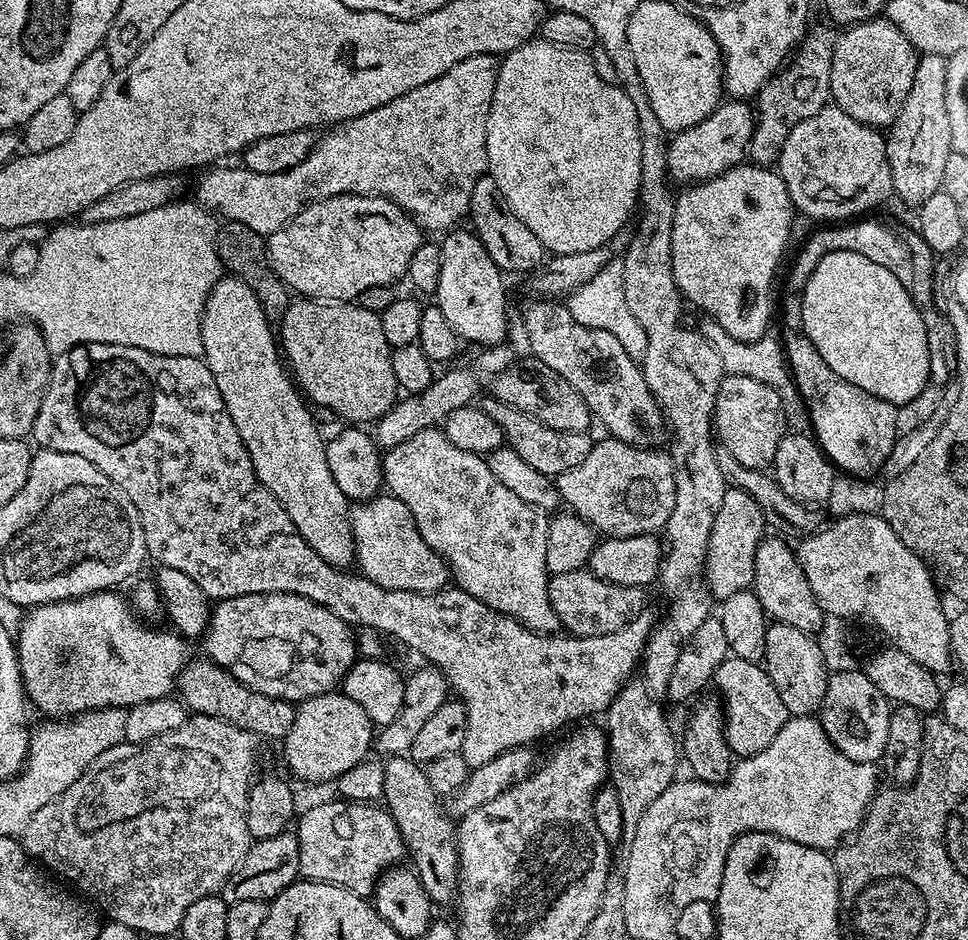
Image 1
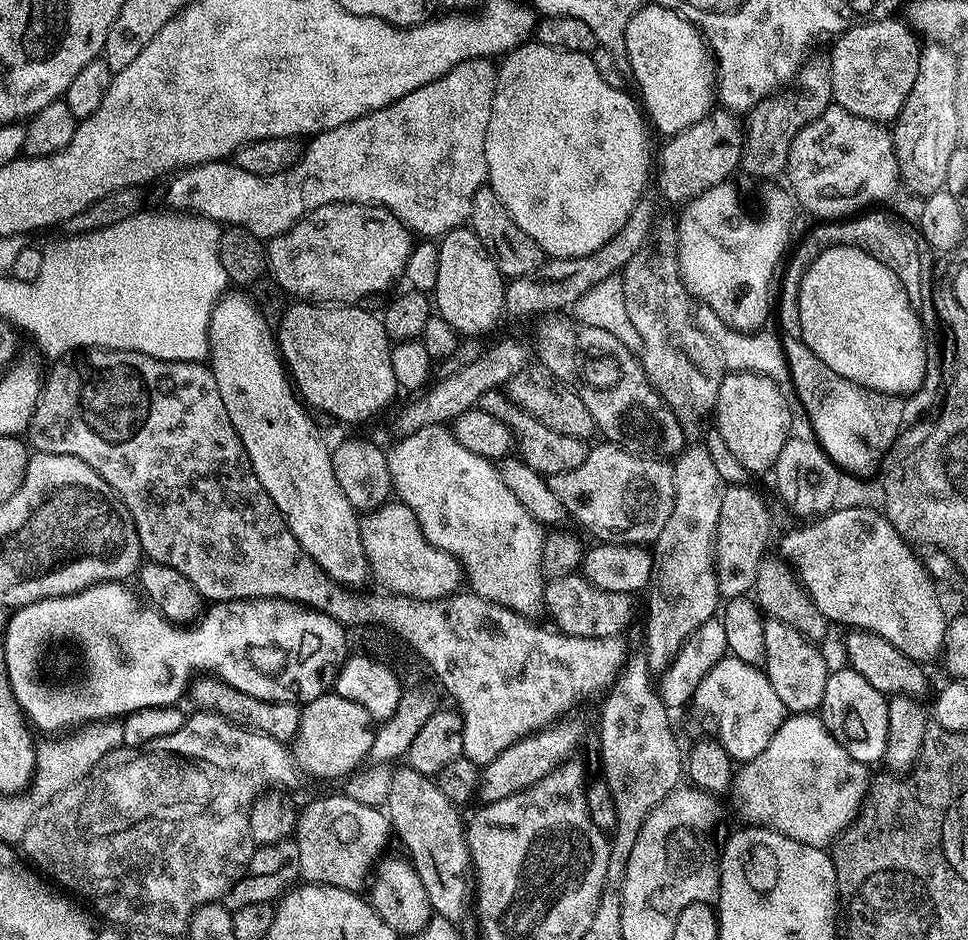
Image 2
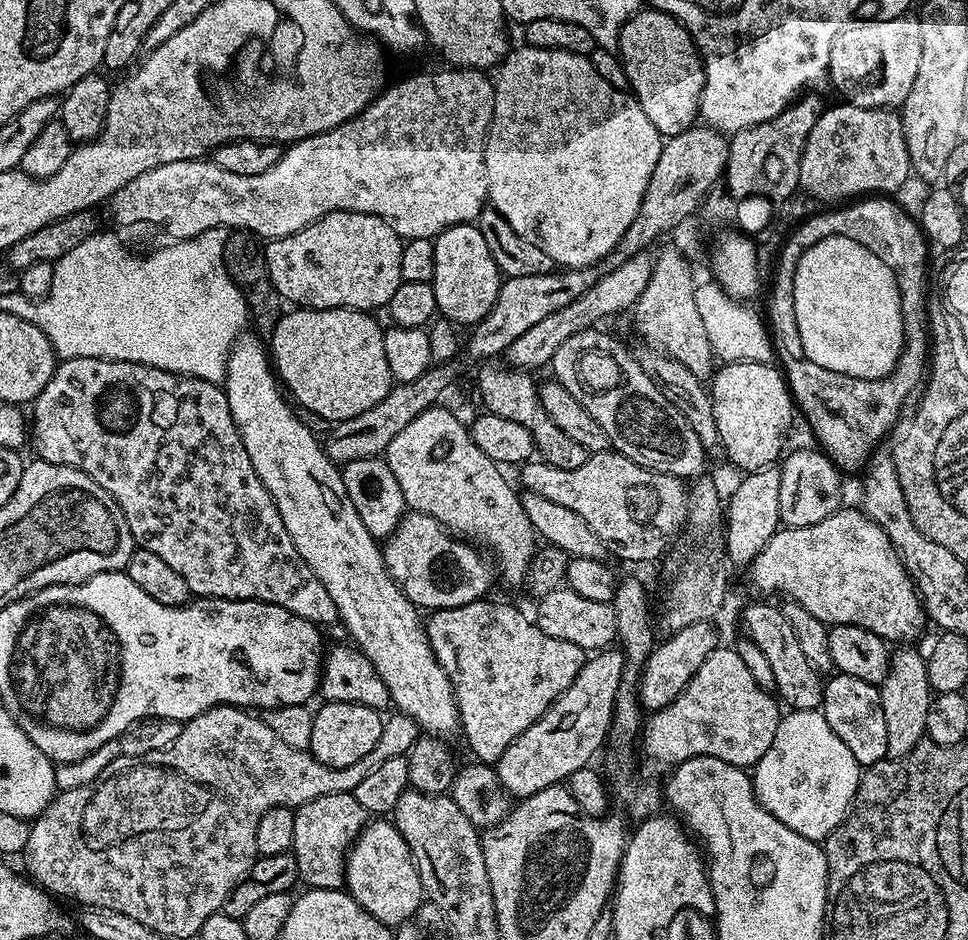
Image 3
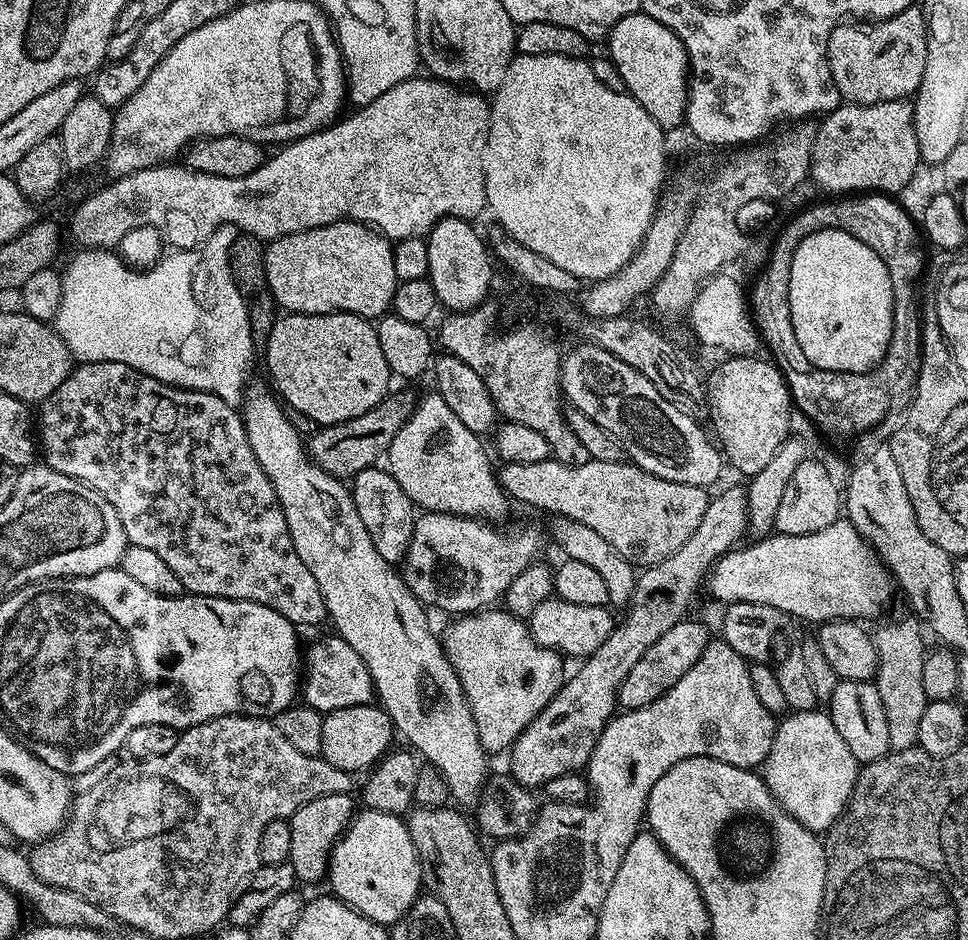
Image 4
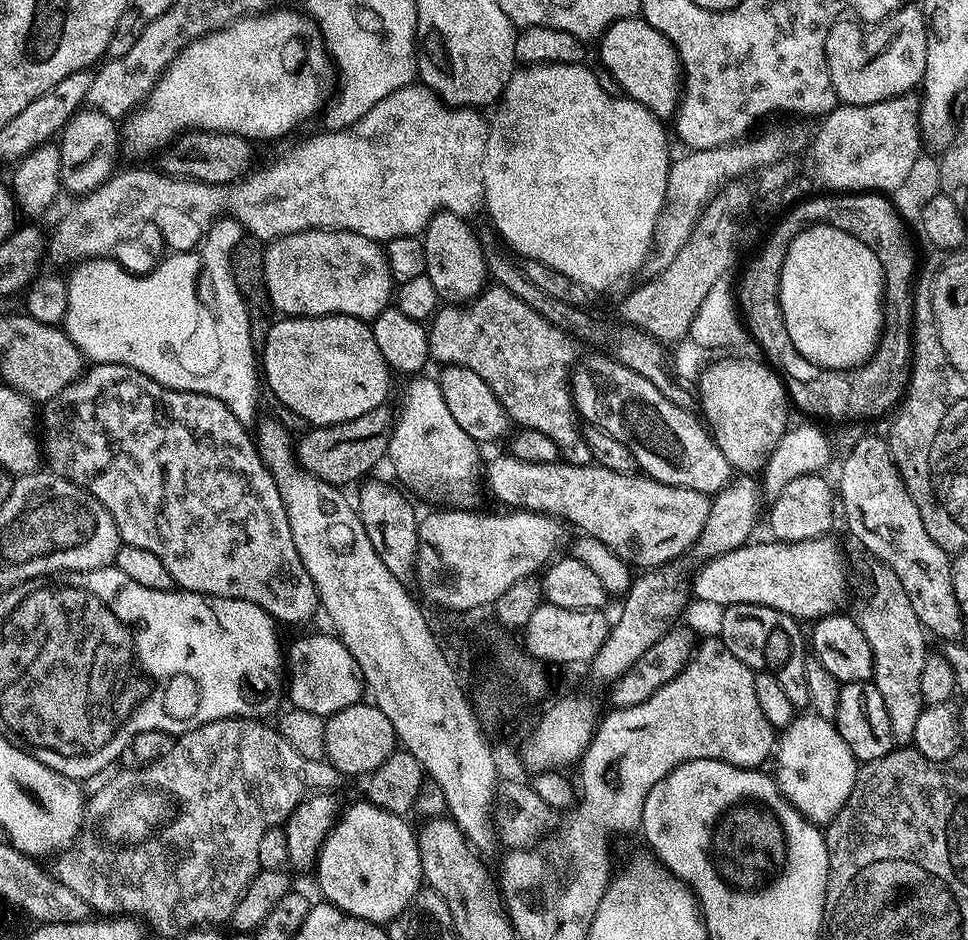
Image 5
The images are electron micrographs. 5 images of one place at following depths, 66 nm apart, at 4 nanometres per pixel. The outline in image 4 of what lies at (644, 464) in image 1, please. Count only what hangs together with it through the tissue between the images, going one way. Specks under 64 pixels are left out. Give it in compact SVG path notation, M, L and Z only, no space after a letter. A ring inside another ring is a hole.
M549 458L542 462L530 462L529 464L510 464L505 463L504 469L499 469L498 479L501 487L508 493L513 501L516 500L520 504L529 504L532 508L541 508L544 512L552 512L553 517L566 516L574 522L582 522L582 526L590 526L590 530L594 530L600 537L606 538L606 542L610 542L610 546L614 546L614 550L618 550L618 554L622 554L622 558L626 558L633 566L647 566L649 564L657 564L662 562L670 554L674 554L674 550L678 550L678 546L682 546L684 542L692 534L694 530L698 530L698 524L702 522L702 514L706 514L706 506L708 505L710 496L705 489L698 486L686 486L682 482L670 482L666 478L658 478L654 474L650 474L646 470L642 470L637 464L631 462L598 462L597 460L587 460L582 466L574 466L573 464L563 464L562 461L555 458Z

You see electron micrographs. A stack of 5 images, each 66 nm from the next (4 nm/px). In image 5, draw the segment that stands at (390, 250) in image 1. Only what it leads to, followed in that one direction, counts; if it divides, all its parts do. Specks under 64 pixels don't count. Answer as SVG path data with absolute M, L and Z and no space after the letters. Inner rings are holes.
M315 228L309 232L299 232L289 236L280 236L277 240L271 241L264 250L264 281L268 291L268 301L273 309L281 317L289 316L353 316L359 320L373 321L381 310L389 307L394 296L394 281L390 274L390 266L386 262L386 254L383 247L377 241L366 238L357 232L335 232L329 228Z

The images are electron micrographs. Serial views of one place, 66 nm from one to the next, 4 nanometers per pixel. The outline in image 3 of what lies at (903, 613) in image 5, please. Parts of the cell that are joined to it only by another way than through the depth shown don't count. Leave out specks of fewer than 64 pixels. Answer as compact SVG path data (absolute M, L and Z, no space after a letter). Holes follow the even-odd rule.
M900 646L891 653L886 678L878 685L880 705L886 718L886 750L894 760L902 759L926 736L926 714L930 714L932 688L928 685L928 661L915 652L915 647Z

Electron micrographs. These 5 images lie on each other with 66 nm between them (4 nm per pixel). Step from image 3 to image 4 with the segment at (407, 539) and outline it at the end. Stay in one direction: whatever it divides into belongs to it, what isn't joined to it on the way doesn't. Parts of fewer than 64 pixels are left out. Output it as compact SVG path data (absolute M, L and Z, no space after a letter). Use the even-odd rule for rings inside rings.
M424 512L415 517L408 552L402 561L402 575L421 604L451 614L467 614L495 605L503 597L510 582L539 557L536 555L540 552L540 532L536 528L508 528L499 532L496 528L499 527L492 522L471 516L451 516L445 512Z

